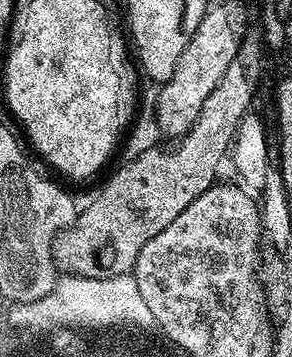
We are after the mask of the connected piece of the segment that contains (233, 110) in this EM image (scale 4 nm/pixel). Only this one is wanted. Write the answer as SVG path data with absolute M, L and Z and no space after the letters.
M256 27L247 28L244 39L240 43L240 51L236 51L228 71L224 71L224 79L216 83L212 95L208 95L207 102L196 123L180 139L175 149L146 149L135 161L122 165L118 173L114 173L106 181L106 186L94 197L94 202L87 209L83 208L68 228L58 234L54 243L54 265L63 274L71 277L87 277L88 279L104 279L124 275L133 270L140 250L148 239L160 235L192 199L204 195L210 186L219 180L218 168L222 165L222 156L227 156L232 145L232 138L241 123L241 119L254 101L254 92L262 81L262 60L268 55L268 49L263 42L263 30Z

